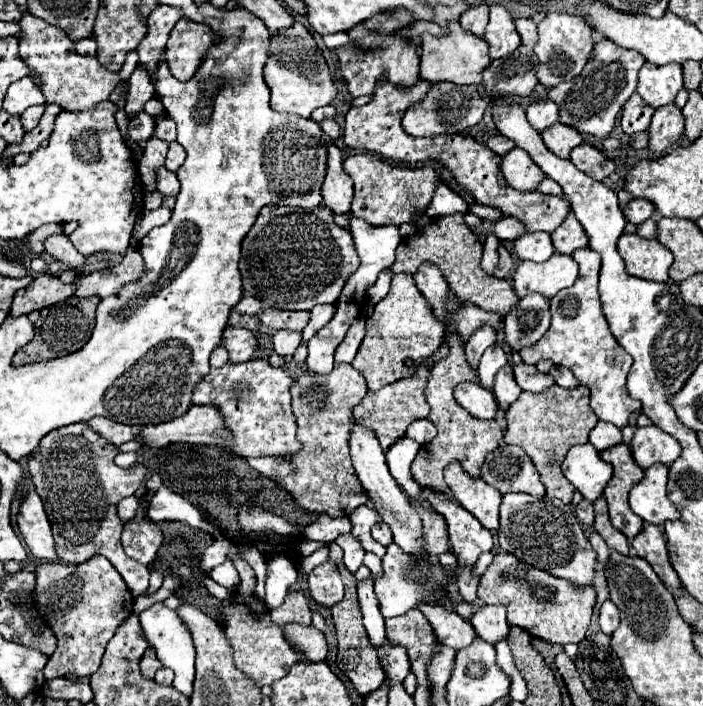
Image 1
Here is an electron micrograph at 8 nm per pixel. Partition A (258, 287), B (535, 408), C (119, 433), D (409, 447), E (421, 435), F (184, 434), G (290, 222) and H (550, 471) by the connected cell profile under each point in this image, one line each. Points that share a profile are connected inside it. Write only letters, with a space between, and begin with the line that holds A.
A G
B H
C
D
E
F

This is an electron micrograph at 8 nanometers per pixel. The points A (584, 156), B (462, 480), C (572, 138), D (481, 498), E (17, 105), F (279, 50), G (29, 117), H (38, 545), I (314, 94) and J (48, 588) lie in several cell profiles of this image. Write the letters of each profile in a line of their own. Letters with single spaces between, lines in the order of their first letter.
A
B D
C
E
F I
G
H
J

